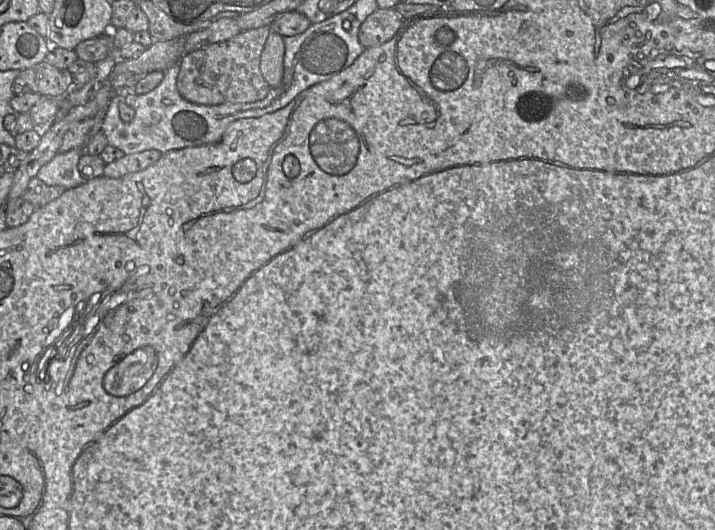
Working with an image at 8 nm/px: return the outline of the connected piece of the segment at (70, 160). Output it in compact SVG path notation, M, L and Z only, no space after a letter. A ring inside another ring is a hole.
M83 149L57 153L40 168L36 177L47 185L61 186L66 190L80 186L84 179L78 170L78 162L83 153Z

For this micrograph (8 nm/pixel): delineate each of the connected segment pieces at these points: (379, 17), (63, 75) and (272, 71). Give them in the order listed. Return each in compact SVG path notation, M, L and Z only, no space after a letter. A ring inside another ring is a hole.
M378 8L361 24L358 31L360 44L366 49L389 41L398 32L403 19L392 8Z
M45 61L20 71L15 81L25 83L33 93L54 99L63 98L74 86L74 77L67 69L59 69Z
M271 31L260 58L260 72L270 88L278 88L282 84L284 52L283 37Z

